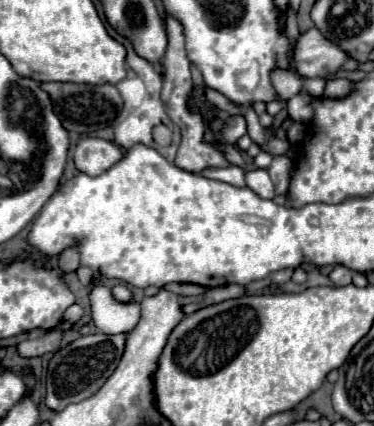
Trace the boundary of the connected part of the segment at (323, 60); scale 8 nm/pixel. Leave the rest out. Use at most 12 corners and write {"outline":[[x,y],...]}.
{"outline":[[319,29],[297,37],[293,55],[303,79],[335,73],[347,59]]}

